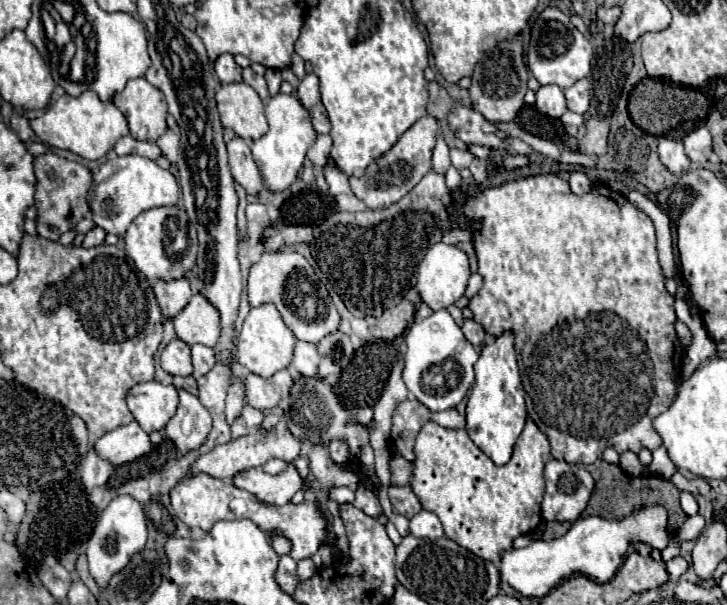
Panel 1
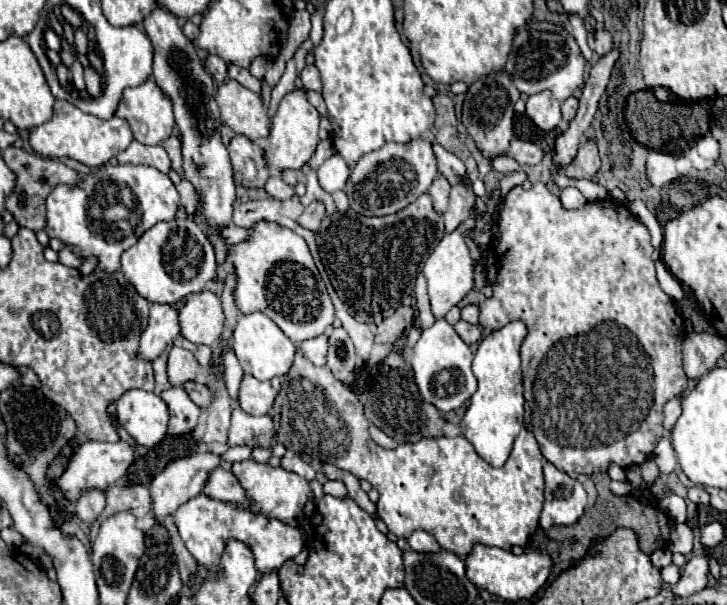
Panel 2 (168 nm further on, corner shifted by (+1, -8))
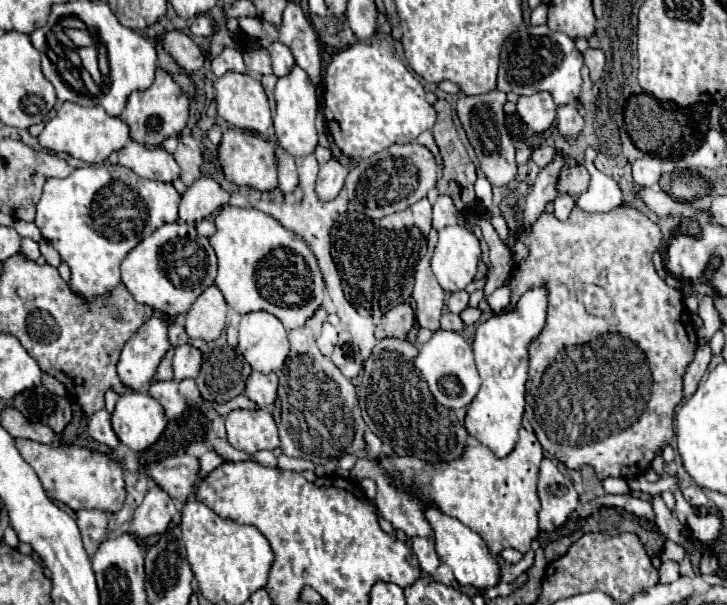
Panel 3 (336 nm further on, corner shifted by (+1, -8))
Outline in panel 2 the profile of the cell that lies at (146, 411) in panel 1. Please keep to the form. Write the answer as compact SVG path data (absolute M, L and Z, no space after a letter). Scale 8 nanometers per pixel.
M129 390L117 400L117 418L139 446L153 448L167 434L169 410L161 396L147 390Z

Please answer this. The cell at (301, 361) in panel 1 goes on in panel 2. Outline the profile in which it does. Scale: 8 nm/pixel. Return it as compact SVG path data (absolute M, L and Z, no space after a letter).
M327 334L317 336L313 340L305 340L297 346L307 360L311 360L315 366L325 366L325 356L327 356Z

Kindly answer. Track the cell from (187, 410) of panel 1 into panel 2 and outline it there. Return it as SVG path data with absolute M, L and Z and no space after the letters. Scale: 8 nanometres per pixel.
M169 388L161 394L165 404L169 406L169 434L171 436L187 436L195 430L197 420L201 416L201 408L185 394L183 388Z

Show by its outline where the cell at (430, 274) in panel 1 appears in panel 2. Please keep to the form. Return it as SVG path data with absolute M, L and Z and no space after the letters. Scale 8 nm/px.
M473 212L470 213L465 222L462 222L455 232L447 234L439 246L433 250L433 254L427 258L425 266L423 266L423 276L427 278L427 290L429 290L429 300L431 300L431 310L433 316L445 318L445 314L457 306L471 290L473 290L473 260L469 256L469 250L465 246L465 240L461 236L461 232L475 226L476 219Z

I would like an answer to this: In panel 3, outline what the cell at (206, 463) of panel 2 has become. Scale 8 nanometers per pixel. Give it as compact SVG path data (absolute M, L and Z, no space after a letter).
M155 486L145 494L143 502L137 506L127 532L131 532L137 538L163 534L175 514L177 512L175 512L173 498Z

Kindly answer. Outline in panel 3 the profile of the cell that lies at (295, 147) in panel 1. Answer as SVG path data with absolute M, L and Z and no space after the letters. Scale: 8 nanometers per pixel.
M293 66L287 76L281 76L275 86L275 102L277 102L277 110L273 122L279 144L293 156L307 156L315 152L317 148L315 116L319 110L319 100L317 100L317 88L309 80L307 72L303 72L299 66Z

